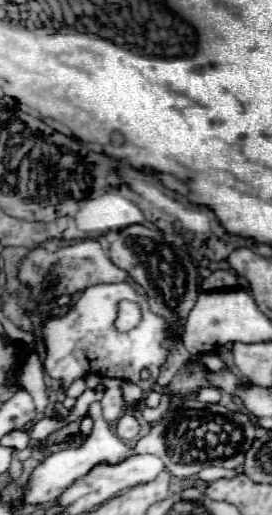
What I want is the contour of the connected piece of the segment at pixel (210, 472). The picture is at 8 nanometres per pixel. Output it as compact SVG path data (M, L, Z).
M208 465L206 469L202 469L202 471L198 473L198 477L200 477L202 481L206 481L206 483L216 481L216 479L222 479L222 477L232 477L232 475L234 475L232 469L222 469L222 467L214 467L214 465Z

